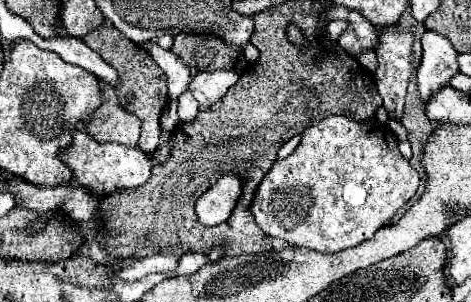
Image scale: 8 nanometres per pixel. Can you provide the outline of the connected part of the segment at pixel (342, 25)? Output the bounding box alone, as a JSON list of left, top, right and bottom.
[325,20,347,42]

